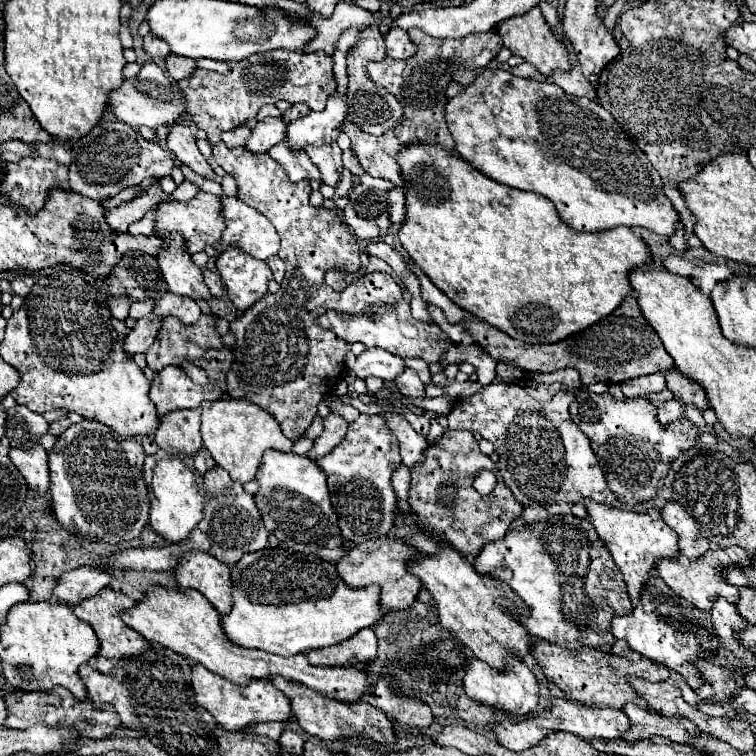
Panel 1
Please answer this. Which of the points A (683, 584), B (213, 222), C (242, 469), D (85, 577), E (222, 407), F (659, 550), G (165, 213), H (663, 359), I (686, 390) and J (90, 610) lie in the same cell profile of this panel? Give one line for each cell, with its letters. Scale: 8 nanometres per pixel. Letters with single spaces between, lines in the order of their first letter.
A
B G
C E
D
F
H
I
J

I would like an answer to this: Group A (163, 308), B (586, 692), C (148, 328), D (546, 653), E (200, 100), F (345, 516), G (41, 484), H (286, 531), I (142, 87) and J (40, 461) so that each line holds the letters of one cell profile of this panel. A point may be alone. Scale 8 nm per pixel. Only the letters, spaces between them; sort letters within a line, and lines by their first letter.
A
B D
C
E
F
G J
H
I

